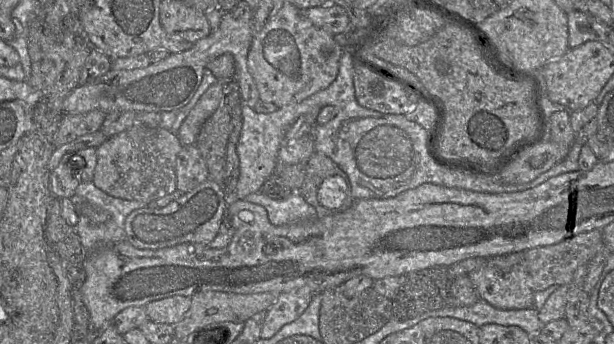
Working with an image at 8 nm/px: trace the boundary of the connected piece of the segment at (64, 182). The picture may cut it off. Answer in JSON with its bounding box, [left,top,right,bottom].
[50,153,81,199]

